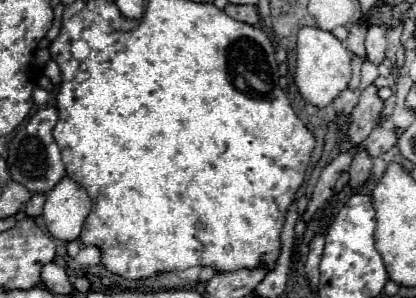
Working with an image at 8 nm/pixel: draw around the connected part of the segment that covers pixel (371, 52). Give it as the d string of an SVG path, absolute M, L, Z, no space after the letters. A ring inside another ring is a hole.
M370 26L366 34L366 60L380 66L384 60L384 48L386 48L386 28Z

